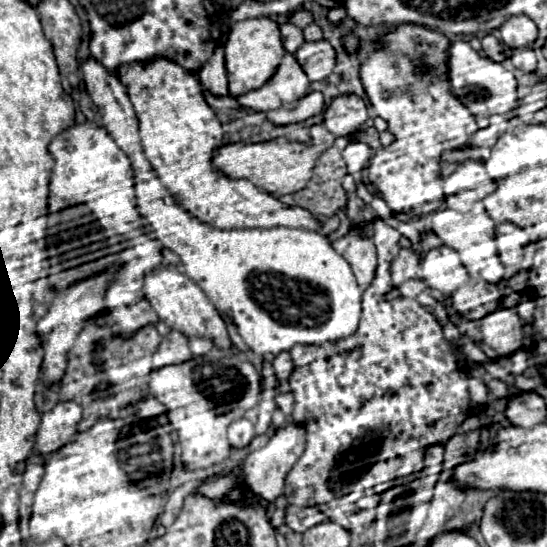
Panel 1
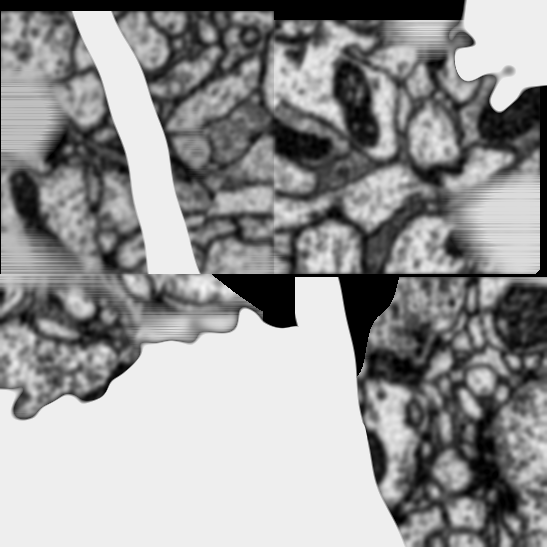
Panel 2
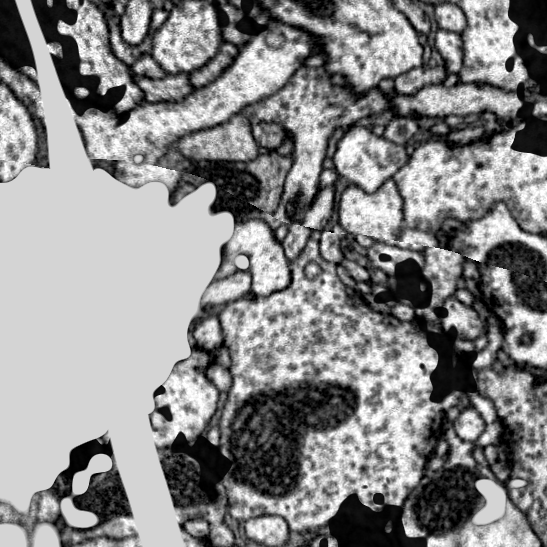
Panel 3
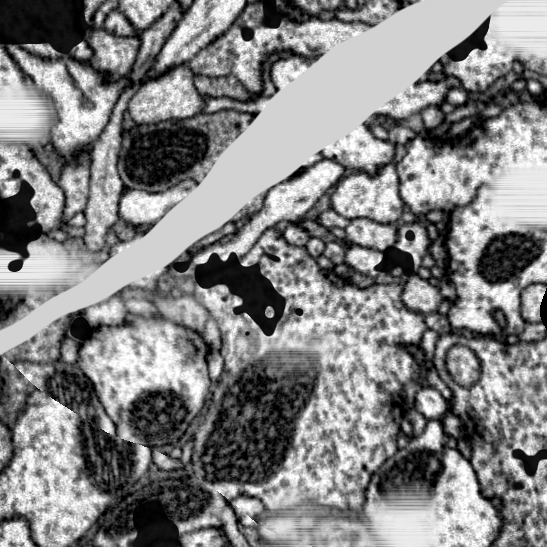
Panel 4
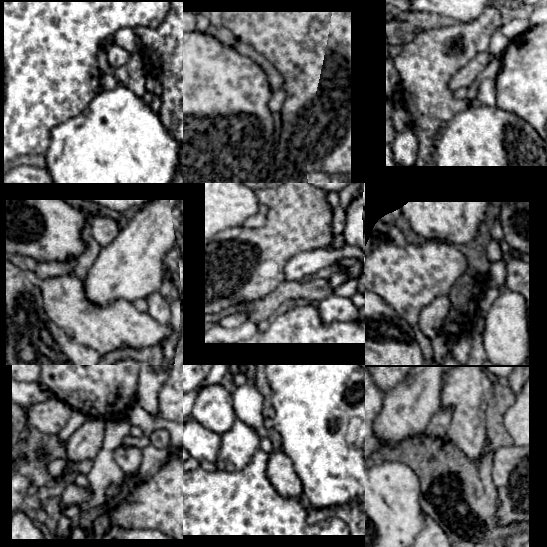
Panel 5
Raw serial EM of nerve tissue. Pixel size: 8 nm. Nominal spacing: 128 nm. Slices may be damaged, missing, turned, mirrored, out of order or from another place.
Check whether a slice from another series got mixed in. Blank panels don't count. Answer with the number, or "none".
none

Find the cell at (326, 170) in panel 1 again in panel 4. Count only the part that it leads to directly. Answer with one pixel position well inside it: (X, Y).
(152, 158)

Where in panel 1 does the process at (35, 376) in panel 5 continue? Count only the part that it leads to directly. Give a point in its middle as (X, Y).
(519, 32)

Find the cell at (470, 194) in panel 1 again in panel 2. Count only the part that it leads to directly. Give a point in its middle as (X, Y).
(81, 97)

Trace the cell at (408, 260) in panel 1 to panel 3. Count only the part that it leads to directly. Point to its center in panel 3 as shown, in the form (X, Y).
(360, 275)

